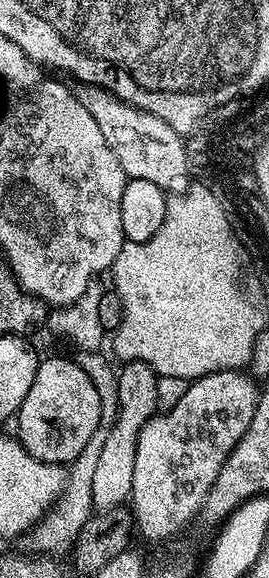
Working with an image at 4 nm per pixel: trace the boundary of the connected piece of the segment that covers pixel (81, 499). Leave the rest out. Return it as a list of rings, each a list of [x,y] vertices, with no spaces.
[[[102,351],[79,352],[76,360],[78,366],[92,379],[92,387],[96,387],[96,395],[100,395],[100,423],[88,439],[88,447],[80,451],[80,455],[72,463],[68,473],[68,484],[62,491],[60,500],[53,511],[47,512],[46,516],[30,530],[28,540],[35,554],[38,555],[59,555],[58,553],[69,554],[74,547],[74,541],[78,532],[84,527],[84,523],[92,515],[94,504],[92,503],[92,478],[96,472],[96,463],[100,451],[104,447],[104,439],[108,439],[108,431],[118,414],[118,375],[115,366],[110,366],[111,358],[105,357]]]

